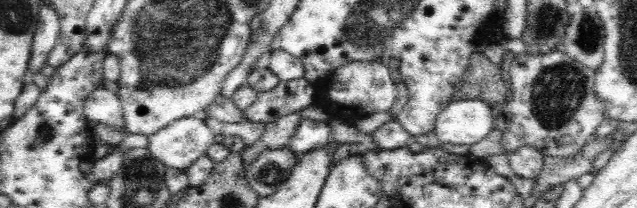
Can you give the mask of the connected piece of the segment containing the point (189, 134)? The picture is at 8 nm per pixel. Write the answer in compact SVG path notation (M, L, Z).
M198 115L176 119L148 137L148 149L165 167L185 170L213 146L215 135Z

